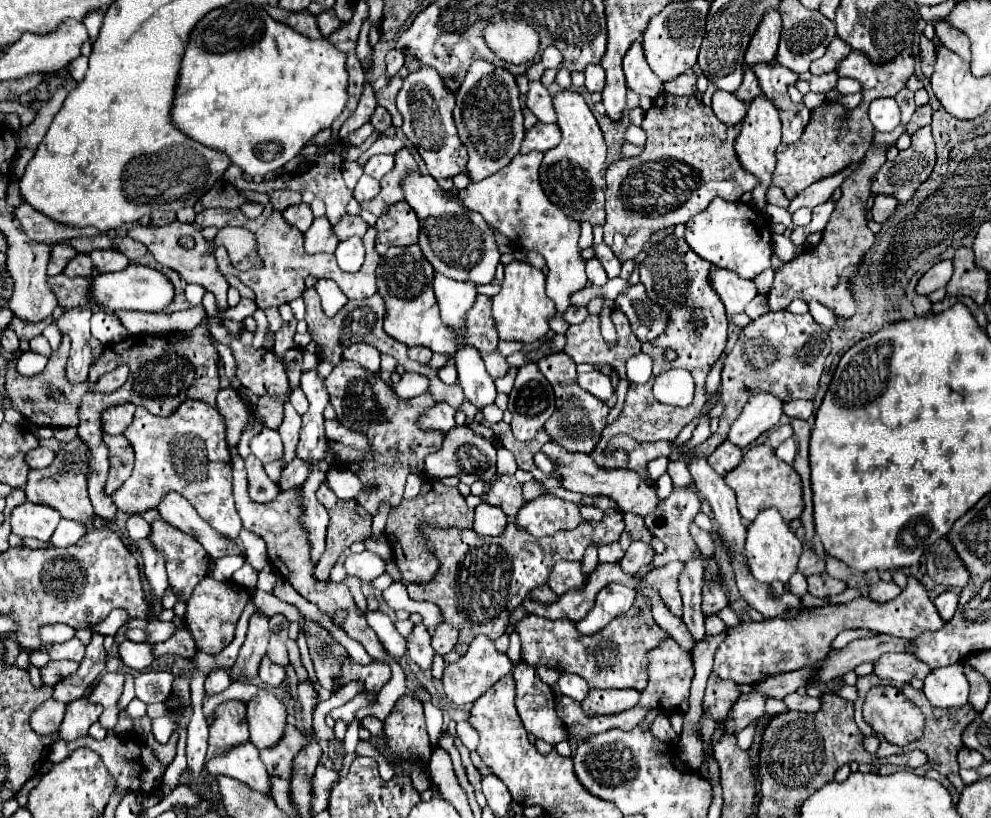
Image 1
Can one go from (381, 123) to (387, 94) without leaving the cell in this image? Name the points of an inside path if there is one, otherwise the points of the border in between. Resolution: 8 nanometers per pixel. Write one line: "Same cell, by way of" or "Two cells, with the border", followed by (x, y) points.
Two cells, with the border (378, 104), (381, 104), (383, 107), (385, 107), (385, 109), (387, 109), (387, 111), (389, 111), (389, 113), (391, 114), (392, 126)

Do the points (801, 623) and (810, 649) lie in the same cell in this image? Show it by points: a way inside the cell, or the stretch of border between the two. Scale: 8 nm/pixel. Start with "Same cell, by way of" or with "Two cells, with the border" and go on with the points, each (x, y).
Same cell, by way of (809, 636)

